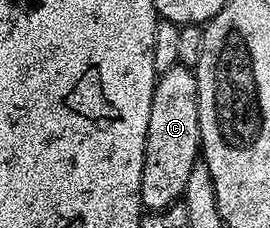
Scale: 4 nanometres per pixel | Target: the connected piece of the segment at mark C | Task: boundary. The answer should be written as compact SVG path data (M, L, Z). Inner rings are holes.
M177 64L157 77L154 96L150 100L150 124L142 164L141 207L155 212L179 203L184 196L186 180L201 154L196 71Z

